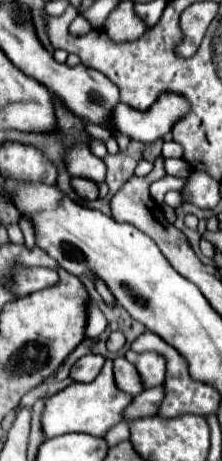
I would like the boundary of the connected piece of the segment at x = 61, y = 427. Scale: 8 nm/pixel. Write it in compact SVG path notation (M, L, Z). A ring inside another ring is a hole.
M108 360L96 380L82 384L72 382L64 390L56 392L46 400L46 412L42 414L42 428L48 438L68 434L68 432L84 432L90 436L106 436L106 432L124 420L124 410L132 404L134 396L122 392L112 374L112 360Z

